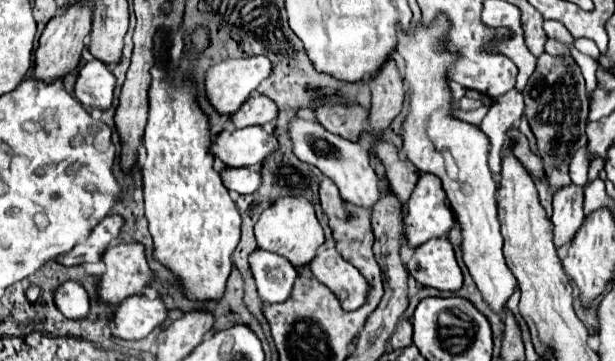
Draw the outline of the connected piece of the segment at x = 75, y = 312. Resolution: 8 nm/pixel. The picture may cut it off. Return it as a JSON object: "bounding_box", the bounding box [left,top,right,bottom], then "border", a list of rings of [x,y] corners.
{"bounding_box":[54,281,90,319],"border":[[[64,281],[54,291],[56,307],[68,319],[82,319],[90,309],[90,299],[78,281]]]}

